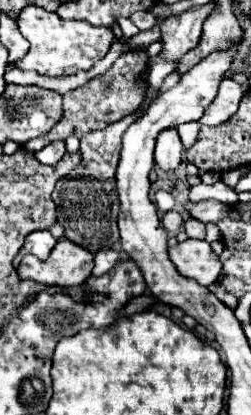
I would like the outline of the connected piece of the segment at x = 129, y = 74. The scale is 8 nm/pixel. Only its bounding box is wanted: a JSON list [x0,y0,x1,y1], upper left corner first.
[25,51,147,153]

